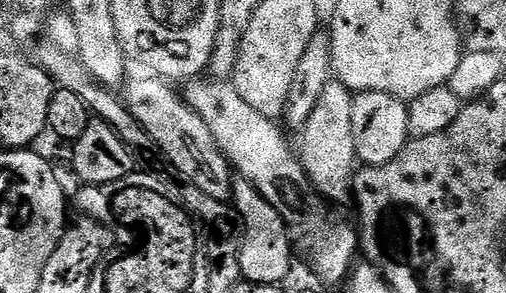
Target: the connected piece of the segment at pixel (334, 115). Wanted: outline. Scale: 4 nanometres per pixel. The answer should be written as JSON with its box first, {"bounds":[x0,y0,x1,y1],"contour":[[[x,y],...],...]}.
{"bounds":[300,80,358,205],"contour":[[[329,80],[314,107],[314,112],[310,115],[310,121],[300,135],[302,138],[301,163],[304,164],[307,175],[317,191],[336,205],[350,203],[354,195],[352,180],[358,161],[354,149],[354,133],[351,128],[354,99],[354,93],[340,80]]]}

